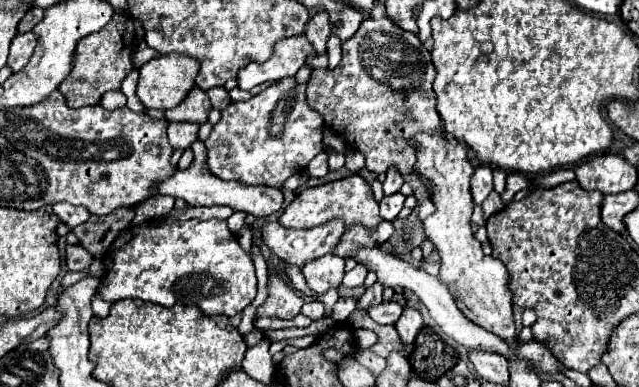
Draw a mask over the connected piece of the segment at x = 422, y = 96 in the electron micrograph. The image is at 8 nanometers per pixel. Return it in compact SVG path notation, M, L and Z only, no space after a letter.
M367 17L363 19L357 33L343 43L343 57L335 69L311 71L307 83L307 101L325 117L325 123L335 133L339 133L351 147L363 153L369 171L379 175L387 173L387 169L393 165L401 175L415 173L415 151L407 143L407 137L415 133L441 133L441 121L435 109L433 79L435 69L431 63L431 53L423 47L417 35L395 27L387 17Z

